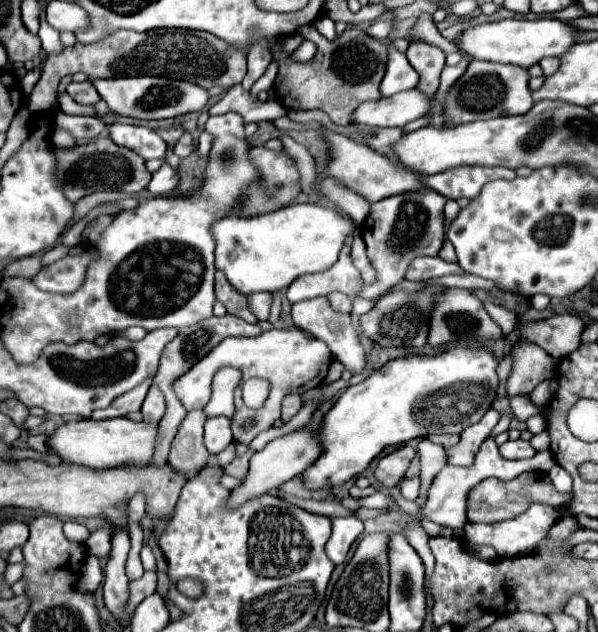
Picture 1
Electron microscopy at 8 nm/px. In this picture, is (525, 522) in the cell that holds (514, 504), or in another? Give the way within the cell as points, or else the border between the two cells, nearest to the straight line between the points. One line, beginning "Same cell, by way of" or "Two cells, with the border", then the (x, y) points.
Two cells, with the border (469, 522), (490, 524), (505, 521), (520, 515), (520, 513), (528, 510), (530, 505), (534, 503), (545, 503), (557, 508)

